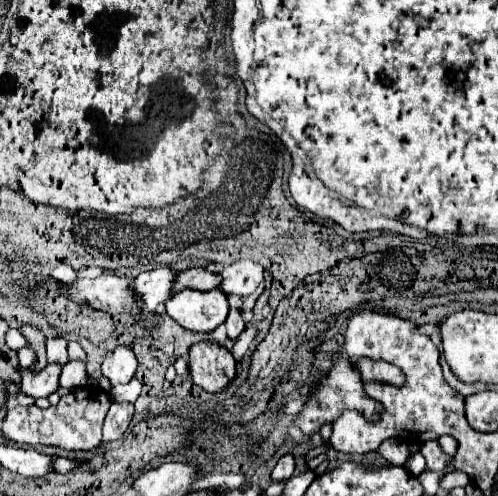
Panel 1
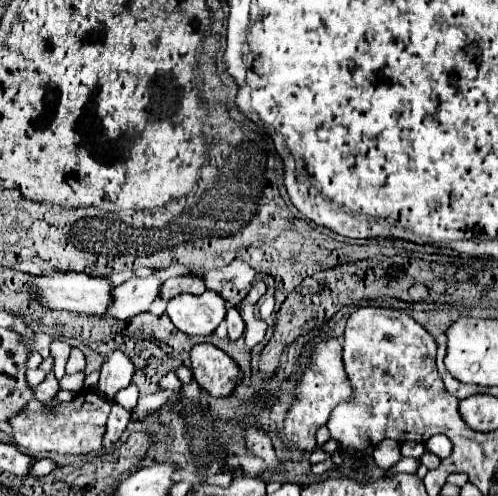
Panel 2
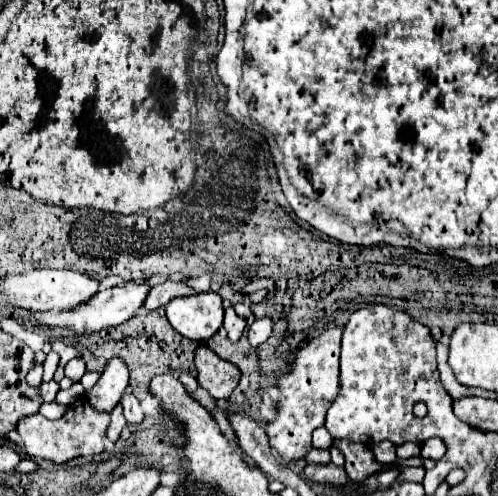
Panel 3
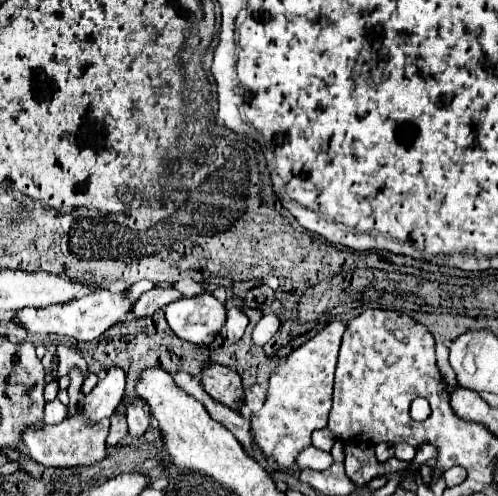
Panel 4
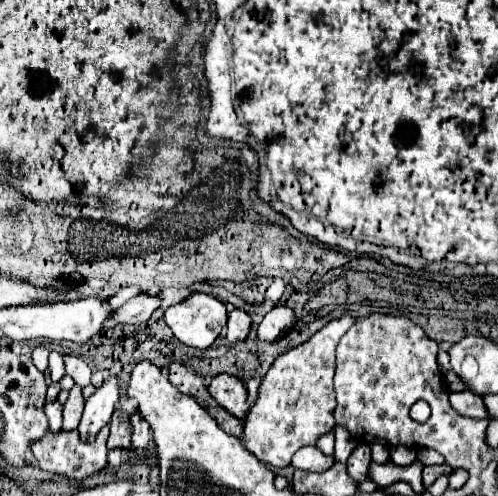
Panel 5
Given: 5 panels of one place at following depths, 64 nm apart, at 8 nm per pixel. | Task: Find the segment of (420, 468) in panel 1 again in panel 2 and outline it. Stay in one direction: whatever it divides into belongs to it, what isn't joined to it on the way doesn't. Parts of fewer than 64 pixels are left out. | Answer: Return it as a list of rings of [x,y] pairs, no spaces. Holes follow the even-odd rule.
[[[402,458],[396,465],[391,467],[385,475],[391,476],[396,473],[405,472],[414,474],[420,466],[420,460],[415,458]]]

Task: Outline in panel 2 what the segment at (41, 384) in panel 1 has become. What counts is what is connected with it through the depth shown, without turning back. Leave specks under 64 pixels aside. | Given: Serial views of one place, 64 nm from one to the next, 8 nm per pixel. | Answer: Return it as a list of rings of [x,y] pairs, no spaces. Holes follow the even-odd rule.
[[[48,374],[44,378],[44,382],[40,382],[34,390],[34,396],[40,400],[40,402],[50,402],[54,396],[56,396],[56,380],[54,380],[54,374]]]

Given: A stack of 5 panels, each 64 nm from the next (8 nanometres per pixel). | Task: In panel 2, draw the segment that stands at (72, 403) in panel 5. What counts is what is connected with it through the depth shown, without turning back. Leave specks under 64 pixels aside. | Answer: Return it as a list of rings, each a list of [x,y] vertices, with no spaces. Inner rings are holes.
[[[72,348],[72,354],[68,358],[68,364],[66,364],[66,374],[76,374],[76,372],[82,372],[86,366],[86,360],[84,360],[84,354],[78,350],[78,348]]]

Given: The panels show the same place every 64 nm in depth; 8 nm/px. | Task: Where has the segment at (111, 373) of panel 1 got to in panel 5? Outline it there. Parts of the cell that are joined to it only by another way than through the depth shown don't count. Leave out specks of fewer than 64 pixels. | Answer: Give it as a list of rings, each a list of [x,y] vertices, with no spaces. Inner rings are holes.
[[[112,376],[96,390],[94,396],[88,398],[80,426],[78,426],[80,440],[92,442],[96,438],[100,428],[108,424],[116,402],[118,402],[118,378]]]

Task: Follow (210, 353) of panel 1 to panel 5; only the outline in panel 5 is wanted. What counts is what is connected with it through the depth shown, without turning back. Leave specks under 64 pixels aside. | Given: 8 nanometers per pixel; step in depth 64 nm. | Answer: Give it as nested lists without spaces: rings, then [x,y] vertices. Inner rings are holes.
[[[218,374],[216,378],[212,378],[208,390],[212,398],[222,404],[224,410],[228,410],[238,420],[244,420],[244,416],[248,414],[248,392],[240,378],[232,374]]]

